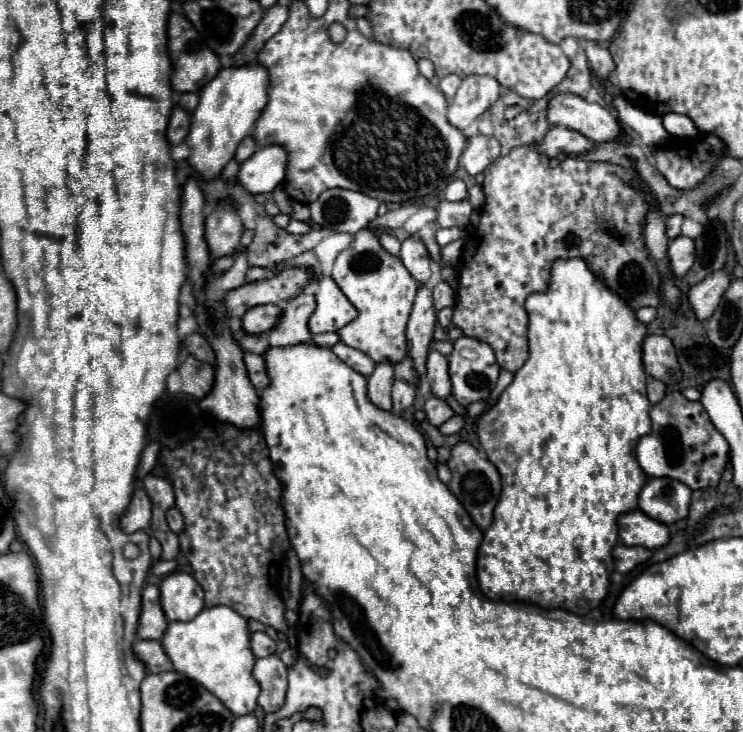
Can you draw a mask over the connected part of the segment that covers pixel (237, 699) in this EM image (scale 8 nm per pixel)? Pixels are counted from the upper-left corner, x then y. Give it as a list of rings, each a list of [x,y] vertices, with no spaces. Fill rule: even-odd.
[[[215,605],[205,607],[191,621],[171,621],[161,643],[173,661],[175,671],[203,683],[203,687],[217,695],[233,715],[255,711],[261,691],[259,683],[253,679],[253,665],[257,659],[251,651],[249,621],[237,611],[227,605]]]

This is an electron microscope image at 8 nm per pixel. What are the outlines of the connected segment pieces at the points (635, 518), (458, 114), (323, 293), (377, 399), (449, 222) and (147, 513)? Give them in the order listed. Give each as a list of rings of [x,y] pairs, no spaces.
[[[635,509],[631,513],[619,515],[619,537],[625,545],[641,545],[647,549],[659,549],[669,543],[671,533],[665,523],[659,523],[651,519],[649,515],[643,515],[643,511]]]
[[[467,75],[449,103],[447,119],[457,129],[467,129],[483,113],[491,111],[503,93],[503,85],[487,75]]]
[[[331,277],[319,279],[319,291],[315,293],[315,299],[317,309],[309,319],[309,329],[313,333],[337,333],[359,315]]]
[[[381,361],[375,365],[375,371],[367,377],[369,399],[379,409],[391,409],[391,385],[393,385],[393,363]]]
[[[467,199],[451,203],[451,201],[441,201],[437,207],[437,223],[439,227],[467,227],[469,215],[473,207],[469,205]]]
[[[137,487],[131,505],[121,519],[121,527],[127,533],[135,533],[139,529],[149,529],[149,521],[151,521],[151,499],[143,487]]]

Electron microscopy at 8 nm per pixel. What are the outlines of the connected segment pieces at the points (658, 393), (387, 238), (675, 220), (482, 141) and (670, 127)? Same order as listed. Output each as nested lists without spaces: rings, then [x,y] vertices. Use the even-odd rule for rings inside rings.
[[[647,377],[647,397],[649,401],[655,405],[659,403],[659,399],[663,399],[665,395],[665,383],[655,379],[655,377]]]
[[[379,233],[377,237],[379,237],[379,241],[381,241],[381,245],[385,247],[385,251],[387,251],[387,253],[391,253],[393,257],[399,257],[401,243],[399,243],[393,235],[389,235],[389,233]]]
[[[671,215],[671,217],[665,219],[669,241],[675,239],[675,237],[679,237],[679,233],[681,233],[681,223],[683,223],[683,217],[681,217],[681,215]]]
[[[469,137],[469,143],[463,151],[463,167],[467,169],[469,175],[479,175],[483,173],[501,153],[499,141],[493,137]]]
[[[679,113],[663,115],[663,125],[665,125],[665,129],[667,129],[673,137],[681,137],[681,139],[701,137],[699,129],[695,127],[695,123],[693,123],[691,119],[687,119],[687,115],[679,115]]]

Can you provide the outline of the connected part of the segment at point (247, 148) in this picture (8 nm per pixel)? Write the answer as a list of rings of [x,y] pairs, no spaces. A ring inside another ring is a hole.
[[[245,137],[245,139],[239,143],[239,147],[237,147],[235,159],[241,163],[241,161],[245,161],[247,157],[251,157],[255,149],[257,149],[257,143],[255,143],[255,139],[253,139],[253,137]]]

